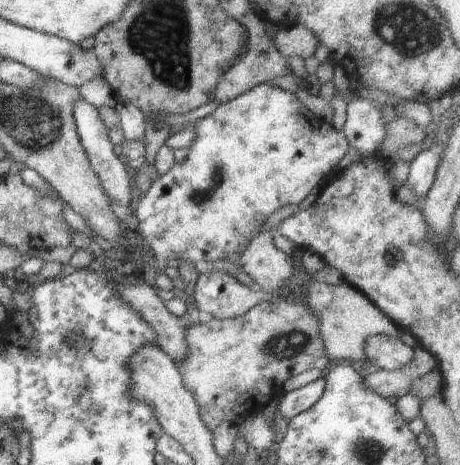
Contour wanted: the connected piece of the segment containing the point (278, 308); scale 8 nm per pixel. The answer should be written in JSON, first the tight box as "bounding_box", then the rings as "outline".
{"bounding_box":[176,298,328,432],"outline":[[[274,298],[254,305],[248,312],[235,319],[211,319],[205,323],[194,323],[185,328],[187,351],[176,368],[184,378],[184,386],[194,395],[204,426],[212,432],[223,422],[240,426],[248,416],[263,411],[259,406],[264,390],[275,391],[291,376],[310,369],[322,370],[328,362],[327,352],[319,334],[319,318],[303,302],[288,298]]]}

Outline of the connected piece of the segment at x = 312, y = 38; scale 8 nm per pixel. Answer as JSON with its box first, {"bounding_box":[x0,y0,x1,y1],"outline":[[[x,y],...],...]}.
{"bounding_box":[273,25,319,59],"outline":[[[304,25],[280,27],[274,36],[273,43],[284,58],[298,56],[305,59],[316,52],[319,40],[317,36]]]}

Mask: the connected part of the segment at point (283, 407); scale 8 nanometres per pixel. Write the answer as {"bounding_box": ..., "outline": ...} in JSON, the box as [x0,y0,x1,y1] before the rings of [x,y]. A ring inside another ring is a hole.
{"bounding_box":[278,377,325,420],"outline":[[[320,377],[318,380],[310,384],[301,386],[293,391],[286,391],[280,399],[278,409],[283,413],[288,420],[293,419],[300,413],[312,408],[317,400],[324,394],[325,378]]]}

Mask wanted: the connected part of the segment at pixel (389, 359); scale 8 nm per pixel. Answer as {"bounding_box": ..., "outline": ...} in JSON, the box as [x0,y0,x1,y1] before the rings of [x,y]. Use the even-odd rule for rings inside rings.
{"bounding_box":[364,335,413,371],"outline":[[[386,335],[369,336],[364,345],[365,358],[378,368],[395,371],[413,359],[413,348],[400,338]]]}

